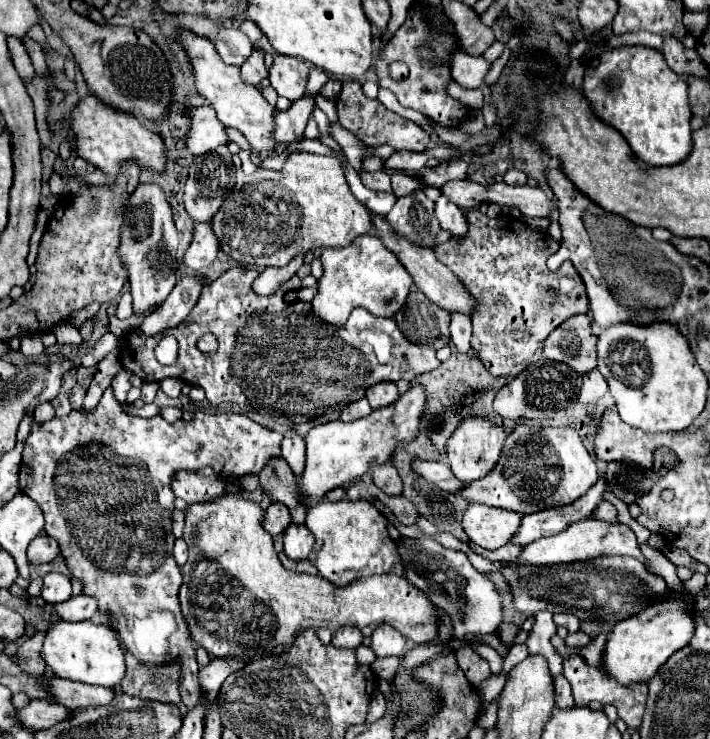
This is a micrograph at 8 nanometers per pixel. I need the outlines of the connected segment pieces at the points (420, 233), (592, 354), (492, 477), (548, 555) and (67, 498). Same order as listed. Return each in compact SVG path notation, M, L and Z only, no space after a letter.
M414 192L398 198L394 208L386 214L388 224L396 234L412 240L420 248L436 248L440 224L434 216L434 202L424 192Z
M572 316L564 320L544 342L544 356L554 362L568 364L582 376L596 368L598 332L588 316Z
M516 426L506 438L500 462L482 480L466 484L456 496L484 506L532 514L546 508L566 506L578 500L598 480L598 466L584 448L574 428L532 428Z
M586 518L586 520L572 524L570 528L566 528L564 532L560 532L556 536L540 538L540 540L524 546L524 552L516 560L516 564L534 564L534 566L562 564L562 562L578 562L578 560L590 560L590 558L596 558L596 556L614 556L614 554L634 556L638 560L644 560L638 544L636 544L636 536L634 536L630 526L618 524L618 522Z
M108 388L98 404L98 408L90 414L82 414L80 410L70 412L68 416L62 418L52 418L50 422L44 424L34 424L32 426L32 434L26 440L24 452L22 452L22 466L20 466L20 490L30 496L34 502L38 502L38 506L44 512L46 524L44 524L44 532L54 538L60 546L60 554L66 560L68 570L72 572L72 578L80 580L84 584L82 594L94 596L98 600L98 610L100 614L104 614L106 618L110 618L110 624L114 624L114 628L120 634L122 644L130 650L130 654L144 666L164 666L164 664L172 664L178 662L180 664L180 680L178 680L178 688L180 688L180 696L182 702L188 708L198 706L198 702L204 700L204 690L198 682L198 664L196 664L196 646L190 638L186 620L180 612L180 602L178 602L178 590L182 584L182 572L180 566L174 560L172 548L174 548L174 534L172 534L172 512L174 512L174 492L170 488L170 482L174 478L174 474L178 470L198 470L198 468L212 468L216 476L220 476L222 480L240 480L248 474L260 474L262 468L268 464L268 460L280 456L280 442L282 442L282 434L268 430L256 422L252 422L248 416L244 414L208 414L208 412L194 412L190 420L176 420L176 422L166 422L162 416L154 416L154 418L140 418L140 416L128 416L122 412L118 400L112 394L112 388Z

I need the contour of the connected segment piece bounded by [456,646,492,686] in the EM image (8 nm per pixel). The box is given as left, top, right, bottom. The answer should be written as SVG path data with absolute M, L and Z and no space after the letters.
M470 646L458 648L456 658L458 658L458 664L464 670L464 674L468 676L472 686L478 686L480 682L484 682L486 678L492 676L492 672L488 668L488 662L482 656L478 656Z

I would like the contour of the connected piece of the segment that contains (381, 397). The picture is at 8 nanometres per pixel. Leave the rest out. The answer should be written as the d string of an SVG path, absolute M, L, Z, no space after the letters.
M378 382L366 390L366 398L372 408L382 408L392 404L398 398L398 390L394 382Z

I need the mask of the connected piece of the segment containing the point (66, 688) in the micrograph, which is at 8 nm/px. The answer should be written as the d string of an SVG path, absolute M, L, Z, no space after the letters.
M64 678L50 680L50 692L56 700L68 708L88 708L88 706L108 706L114 702L114 688L90 686L82 682L72 682Z

